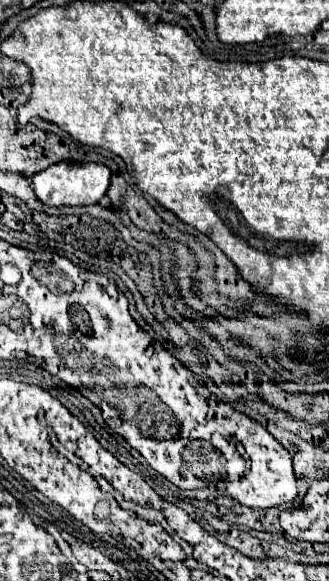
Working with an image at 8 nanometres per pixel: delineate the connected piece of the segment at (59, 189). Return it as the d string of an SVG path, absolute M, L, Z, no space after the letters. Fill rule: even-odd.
M59 161L45 171L37 173L33 179L33 189L39 201L47 207L63 207L63 205L91 205L99 203L99 199L107 193L111 183L111 169L101 163L67 163Z

